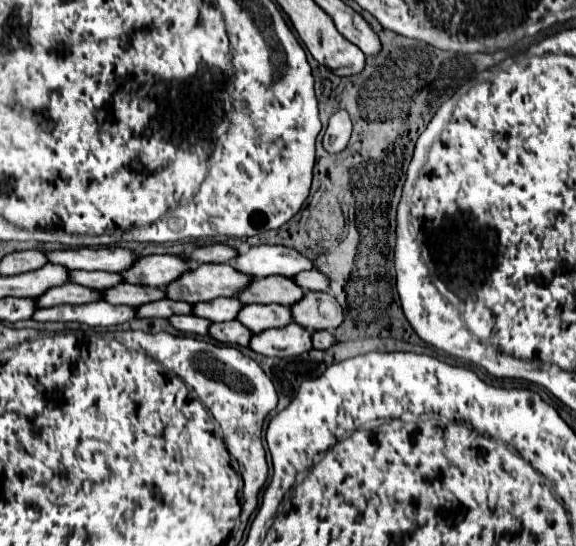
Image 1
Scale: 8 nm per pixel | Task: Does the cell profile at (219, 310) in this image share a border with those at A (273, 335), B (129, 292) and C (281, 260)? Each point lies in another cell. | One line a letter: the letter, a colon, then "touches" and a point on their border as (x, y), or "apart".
A: apart
B: apart
C: apart

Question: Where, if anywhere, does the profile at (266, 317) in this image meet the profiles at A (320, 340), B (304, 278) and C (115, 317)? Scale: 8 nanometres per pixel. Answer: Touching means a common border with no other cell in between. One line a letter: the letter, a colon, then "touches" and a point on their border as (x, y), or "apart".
A: apart
B: apart
C: apart

